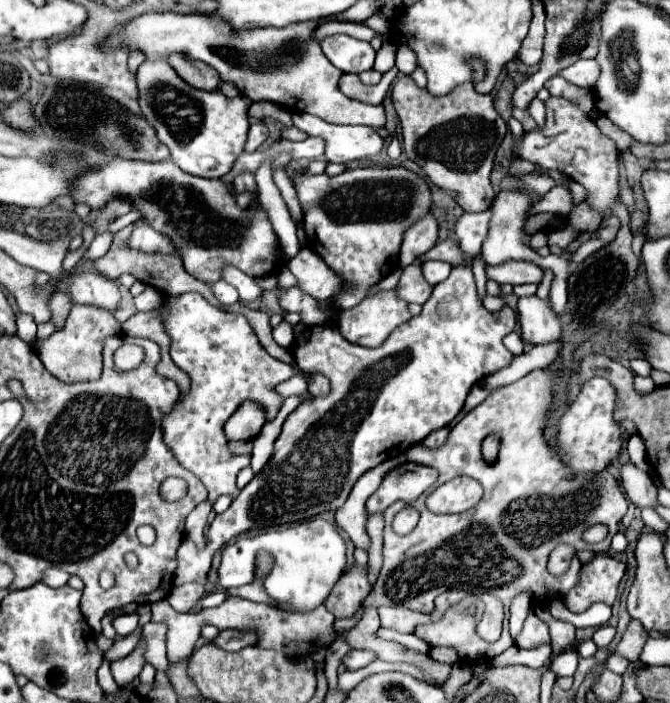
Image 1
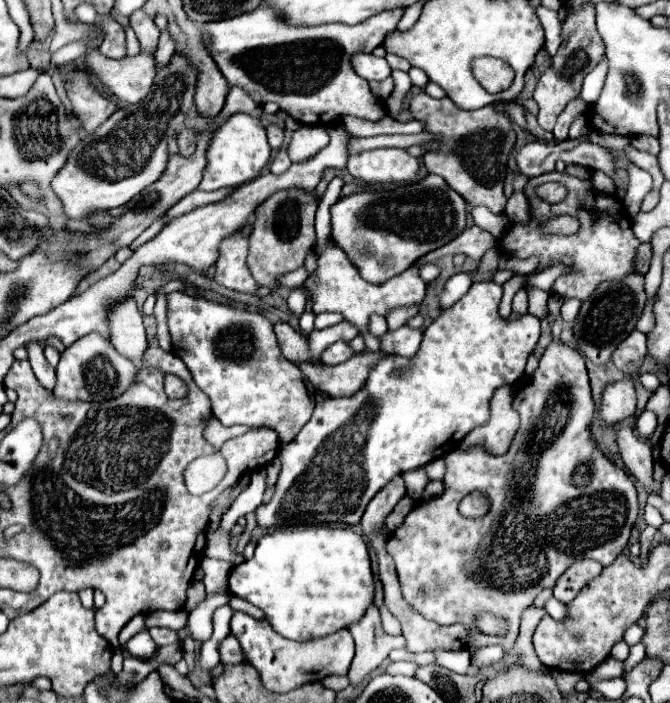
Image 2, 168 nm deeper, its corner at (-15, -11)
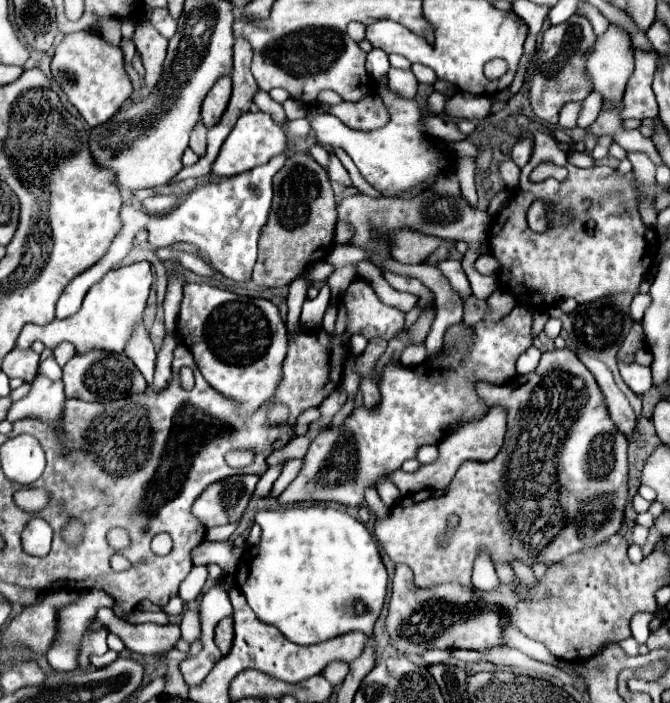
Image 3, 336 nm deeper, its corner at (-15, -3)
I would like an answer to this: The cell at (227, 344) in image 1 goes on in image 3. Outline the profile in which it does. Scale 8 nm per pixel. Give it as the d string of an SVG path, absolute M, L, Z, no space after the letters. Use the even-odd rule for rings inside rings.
M186 284L176 332L190 348L210 386L238 402L238 412L254 412L274 396L282 378L288 338L278 306L264 298L238 296L208 284Z

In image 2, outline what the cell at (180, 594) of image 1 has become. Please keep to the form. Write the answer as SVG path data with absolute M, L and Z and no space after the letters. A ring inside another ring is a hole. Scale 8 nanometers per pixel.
M202 558L200 568L204 570L204 586L206 594L218 594L226 592L226 582L228 582L228 572L234 564L226 560L214 560L214 558Z

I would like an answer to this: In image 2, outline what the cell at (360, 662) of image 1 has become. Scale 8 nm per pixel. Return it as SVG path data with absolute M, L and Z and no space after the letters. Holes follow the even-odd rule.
M392 662L386 666L388 674L406 674L406 676L414 676L414 670L418 668L418 664L414 662Z

